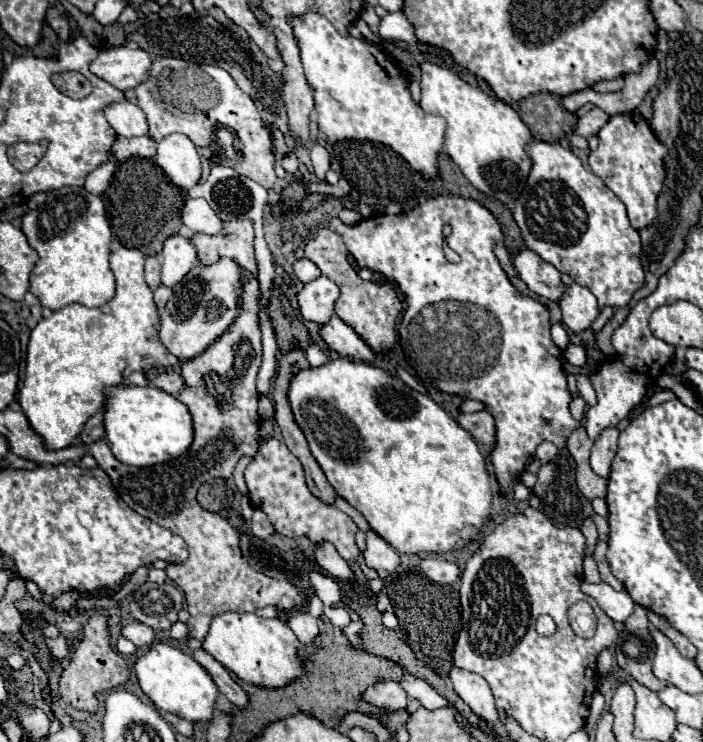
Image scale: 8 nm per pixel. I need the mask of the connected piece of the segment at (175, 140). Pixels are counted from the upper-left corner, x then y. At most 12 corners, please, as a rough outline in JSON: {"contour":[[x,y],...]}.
{"contour":[[185,134],[165,136],[155,160],[179,188],[201,178],[201,158]]}

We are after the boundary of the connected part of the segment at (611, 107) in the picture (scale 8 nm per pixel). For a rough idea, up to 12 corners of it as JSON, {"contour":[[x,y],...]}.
{"contour":[[651,60],[625,76],[621,92],[593,88],[565,96],[569,112],[589,102],[609,116],[633,112],[659,78]]}

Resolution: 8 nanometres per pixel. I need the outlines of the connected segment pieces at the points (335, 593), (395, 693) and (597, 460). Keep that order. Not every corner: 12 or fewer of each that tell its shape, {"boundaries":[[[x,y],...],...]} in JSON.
{"boundaries":[[[311,572],[311,584],[329,608],[339,602],[333,578]],[[397,682],[367,688],[363,700],[379,708],[405,708]],[[605,428],[591,450],[591,468],[607,478],[619,430]]]}

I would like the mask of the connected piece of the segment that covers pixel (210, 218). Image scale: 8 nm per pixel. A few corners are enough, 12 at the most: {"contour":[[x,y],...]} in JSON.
{"contour":[[189,198],[183,224],[193,232],[215,236],[223,220],[203,198]]}

